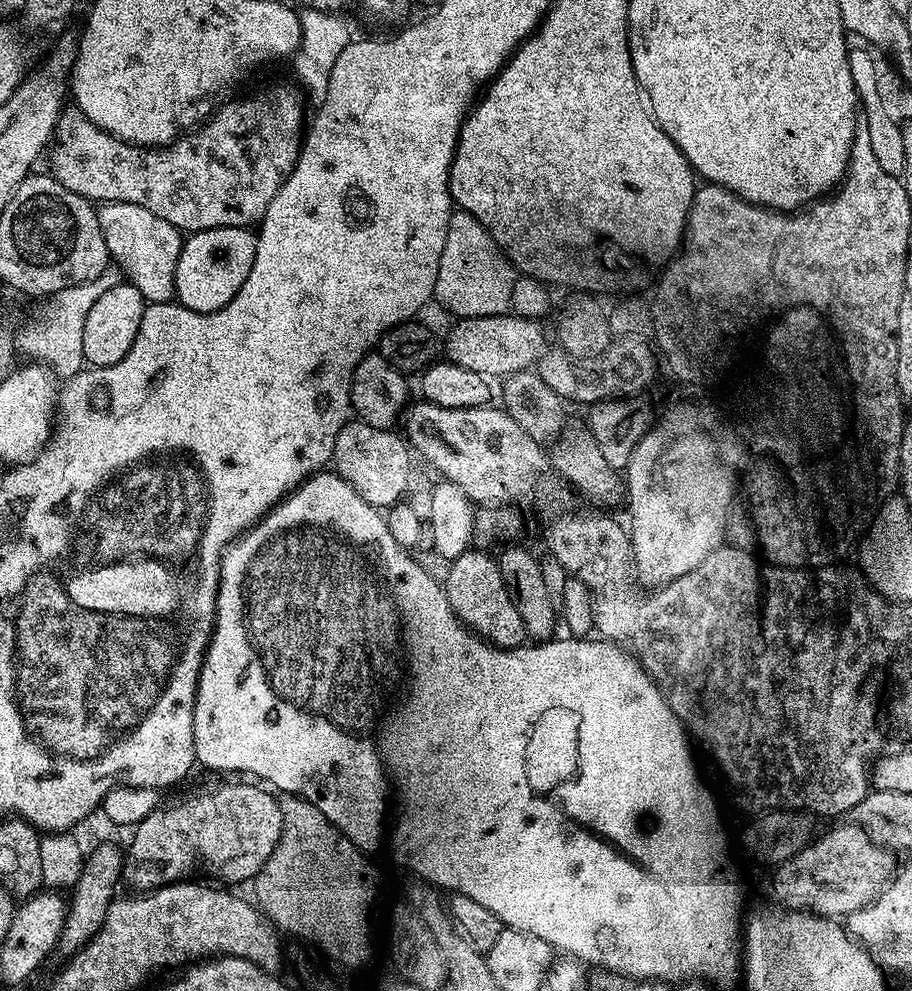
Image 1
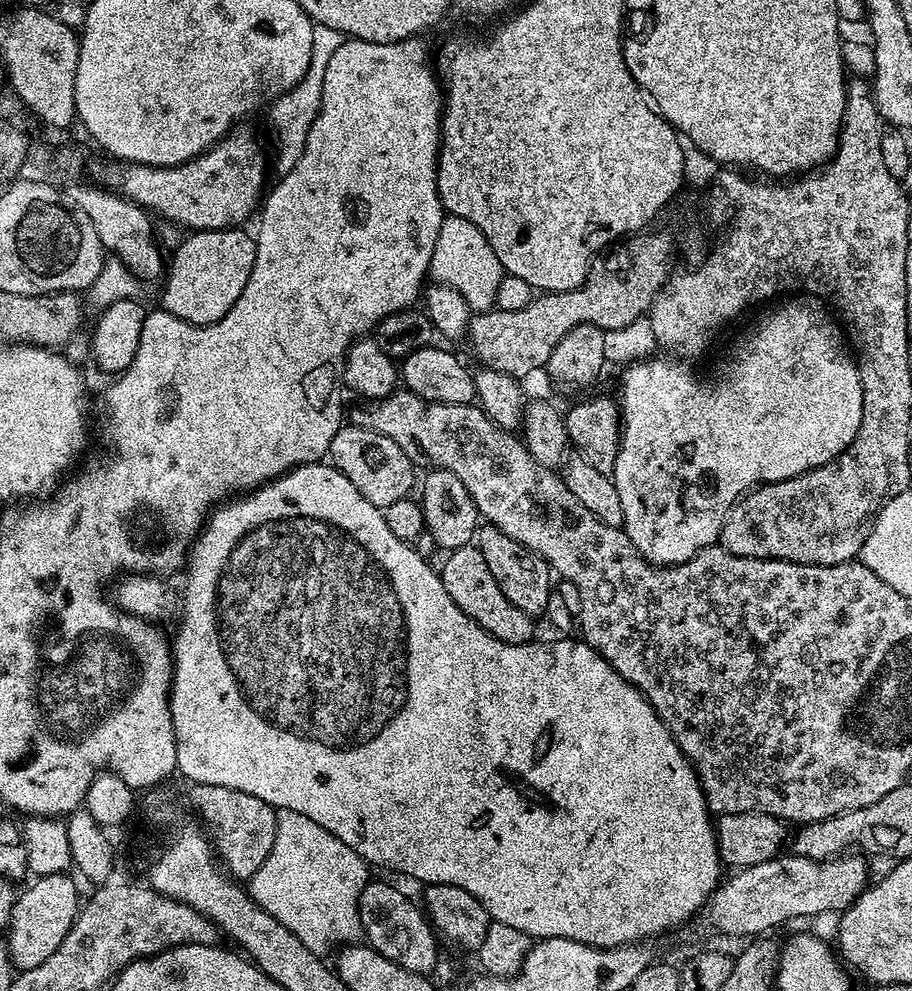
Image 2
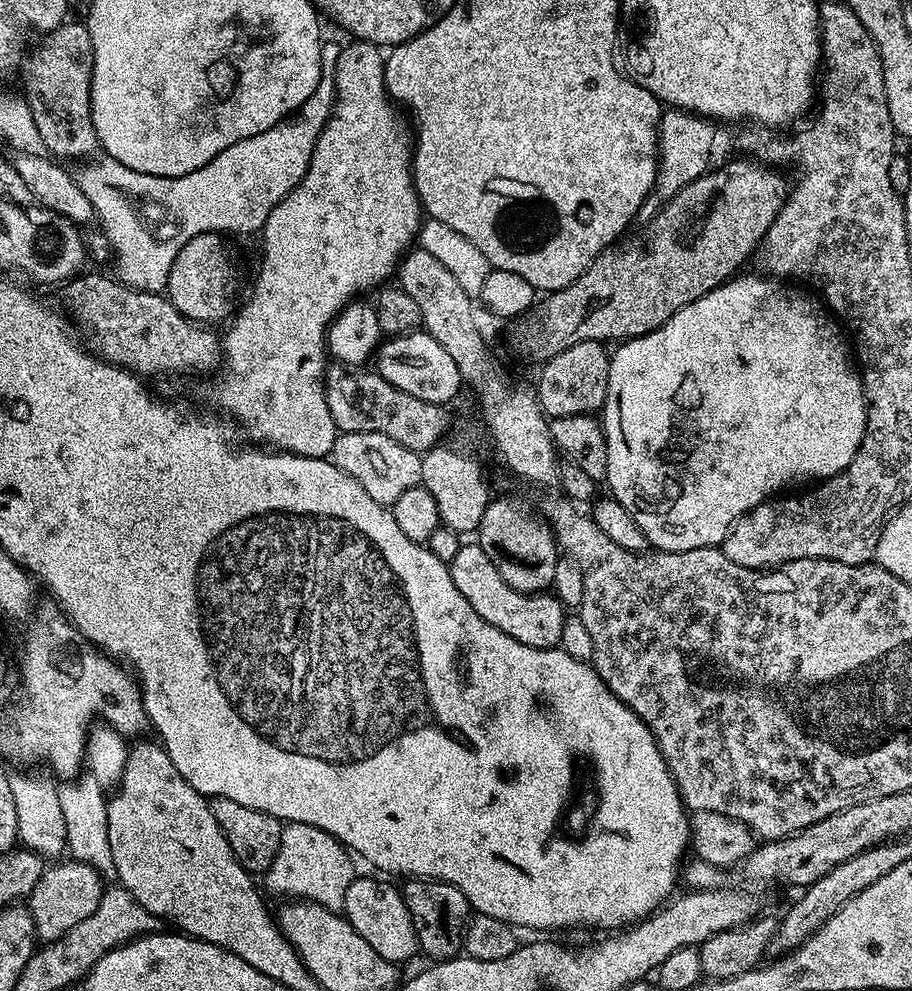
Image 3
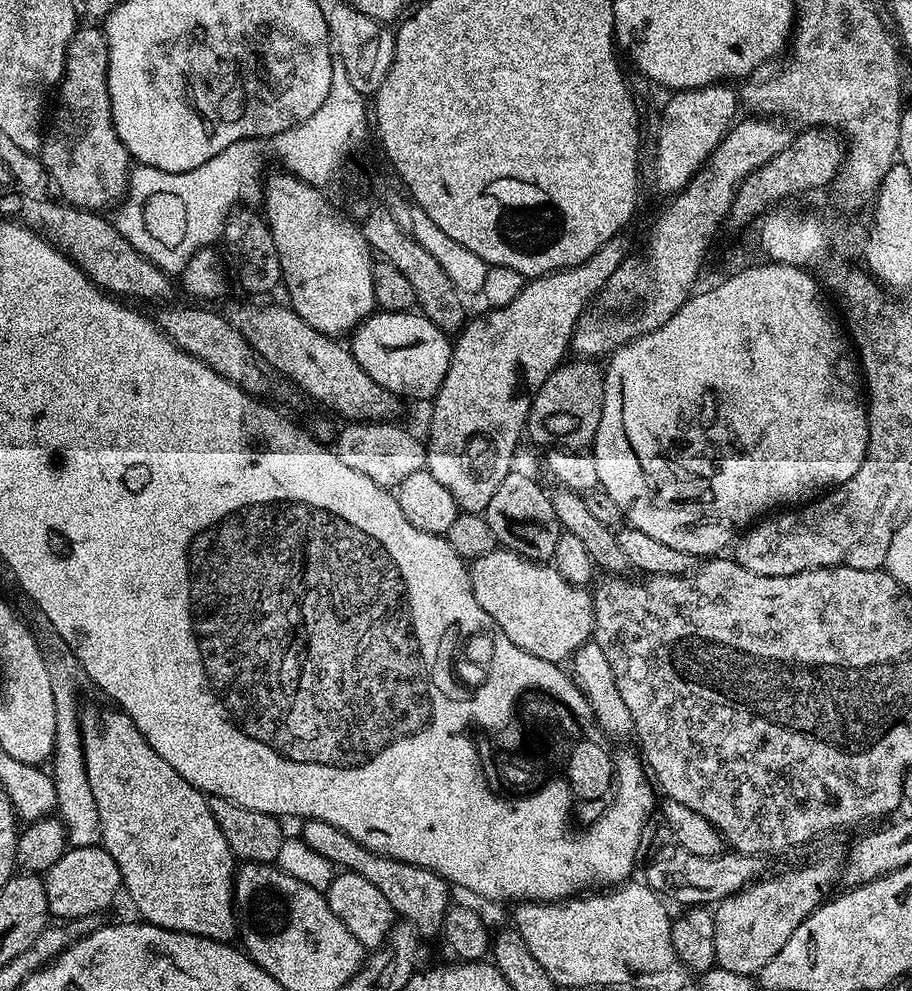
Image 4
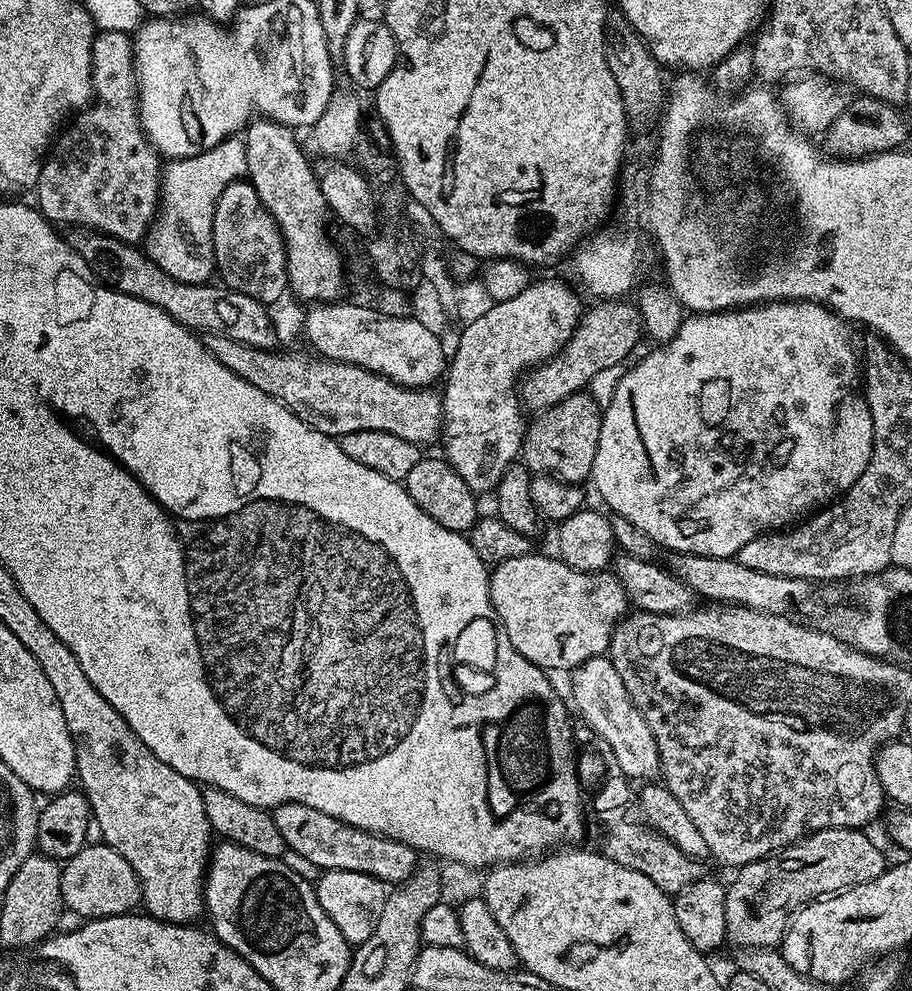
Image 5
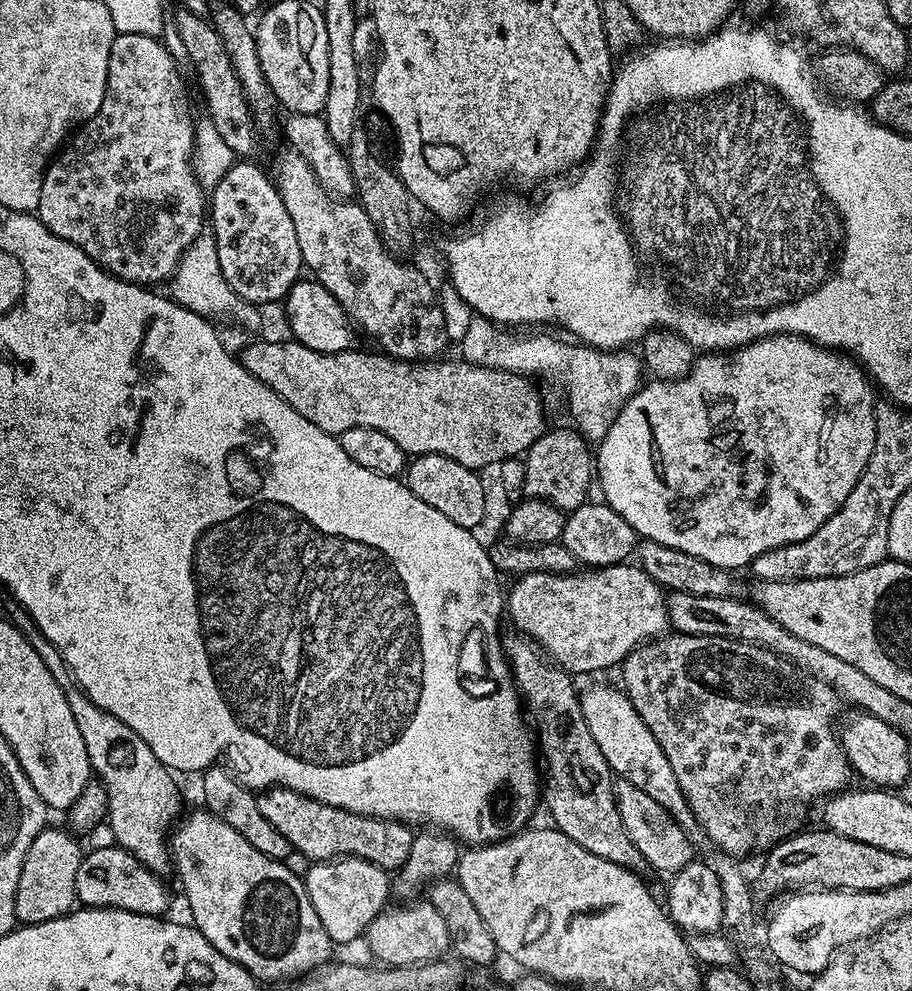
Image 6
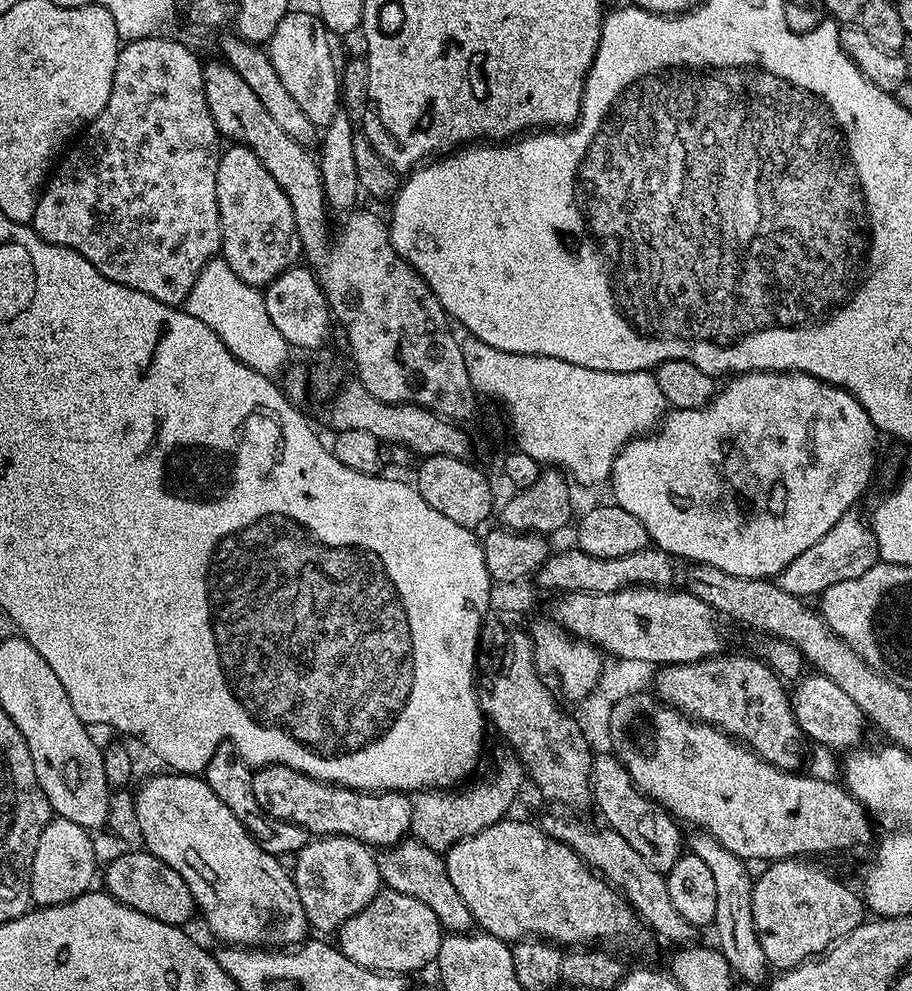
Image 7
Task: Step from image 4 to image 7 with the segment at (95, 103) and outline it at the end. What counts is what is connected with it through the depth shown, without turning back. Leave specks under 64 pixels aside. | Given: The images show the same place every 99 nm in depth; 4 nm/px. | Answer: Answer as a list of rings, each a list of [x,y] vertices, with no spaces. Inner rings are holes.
[[[157,34],[143,37],[140,40],[130,40],[121,47],[114,70],[114,86],[110,90],[110,98],[106,102],[102,114],[98,114],[98,118],[94,118],[88,125],[82,138],[77,139],[67,149],[68,157],[66,157],[66,152],[63,159],[55,165],[44,191],[40,193],[40,200],[36,204],[36,213],[30,226],[46,242],[82,254],[82,258],[86,258],[86,262],[93,264],[106,278],[127,288],[142,290],[142,294],[150,294],[150,298],[158,298],[158,302],[163,304],[180,306],[190,294],[200,271],[211,260],[217,259],[218,253],[221,251],[222,230],[219,224],[218,197],[215,186],[222,153],[222,137],[216,131],[214,118],[210,114],[210,106],[206,104],[202,60],[199,60],[186,45],[179,44],[176,40],[167,40],[165,36]]]

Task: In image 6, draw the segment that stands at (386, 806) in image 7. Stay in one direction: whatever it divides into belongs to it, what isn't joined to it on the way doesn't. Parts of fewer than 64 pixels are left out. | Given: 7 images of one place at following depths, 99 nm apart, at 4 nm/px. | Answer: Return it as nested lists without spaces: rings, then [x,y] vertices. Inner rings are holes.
[[[266,788],[256,792],[258,810],[290,842],[293,850],[301,852],[309,862],[318,860],[335,860],[341,856],[357,856],[366,862],[374,862],[374,866],[385,870],[395,870],[410,858],[410,846],[412,845],[413,829],[403,820],[390,820],[382,816],[363,816],[358,812],[351,812],[338,806],[330,806],[310,798],[306,794],[298,794],[289,788]]]

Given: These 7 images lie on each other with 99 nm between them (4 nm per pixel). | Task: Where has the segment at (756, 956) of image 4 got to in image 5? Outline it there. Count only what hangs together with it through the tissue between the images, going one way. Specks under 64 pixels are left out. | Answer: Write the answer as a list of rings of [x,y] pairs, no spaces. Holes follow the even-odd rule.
[[[823,828],[804,837],[780,852],[750,862],[735,869],[732,885],[726,888],[726,930],[728,940],[741,948],[776,948],[783,941],[793,916],[806,904],[837,892],[844,892],[856,884],[865,884],[878,878],[885,870],[884,852],[858,828]]]

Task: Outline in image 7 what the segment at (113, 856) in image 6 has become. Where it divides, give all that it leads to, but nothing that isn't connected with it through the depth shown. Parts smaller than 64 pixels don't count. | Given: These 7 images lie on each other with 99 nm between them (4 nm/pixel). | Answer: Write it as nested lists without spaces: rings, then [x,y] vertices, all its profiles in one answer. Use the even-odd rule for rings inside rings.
[[[131,850],[126,852],[120,858],[114,858],[103,869],[102,880],[104,876],[105,884],[103,884],[103,887],[108,895],[150,918],[158,918],[158,922],[166,922],[177,926],[187,925],[186,922],[191,918],[192,912],[194,916],[197,911],[194,898],[190,894],[190,886],[186,886],[186,882],[182,882],[179,874],[174,870],[170,870],[170,866],[166,866],[166,862],[162,862],[157,856],[150,855],[146,850],[139,851]]]

